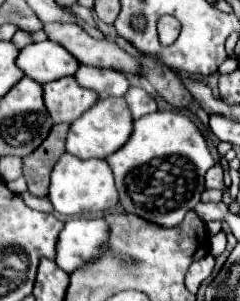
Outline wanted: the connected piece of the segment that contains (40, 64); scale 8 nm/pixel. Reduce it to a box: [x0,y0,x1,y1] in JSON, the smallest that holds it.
[17,40,79,84]

